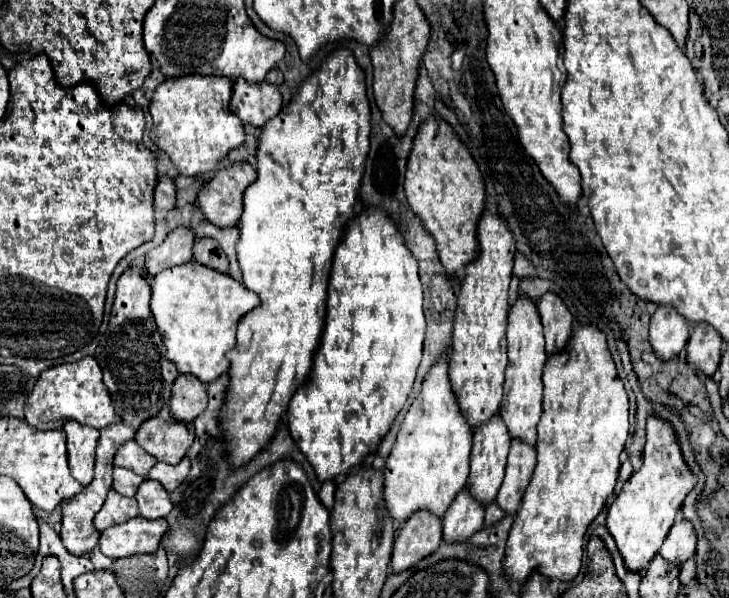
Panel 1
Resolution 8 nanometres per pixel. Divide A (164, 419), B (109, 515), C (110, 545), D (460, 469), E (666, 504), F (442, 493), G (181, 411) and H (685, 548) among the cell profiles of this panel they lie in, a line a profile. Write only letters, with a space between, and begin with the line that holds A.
A
B
C
D F
E
G
H

